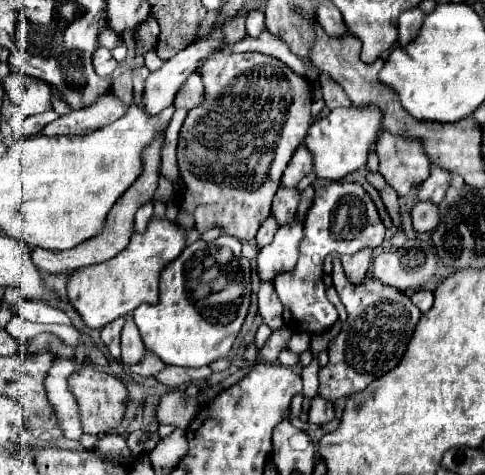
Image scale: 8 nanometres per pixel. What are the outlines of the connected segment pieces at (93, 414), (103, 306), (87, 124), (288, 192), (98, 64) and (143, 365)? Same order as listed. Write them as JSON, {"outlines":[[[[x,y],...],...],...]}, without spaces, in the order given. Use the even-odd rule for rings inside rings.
{"outlines":[[[[86,364],[80,372],[74,372],[68,378],[68,388],[78,402],[78,412],[80,412],[80,422],[82,422],[84,434],[104,436],[122,424],[124,412],[126,412],[126,402],[128,402],[128,388],[122,384],[120,378],[114,378],[106,372],[100,372],[92,364]]],[[[152,218],[144,234],[132,234],[128,248],[124,248],[114,260],[88,266],[70,276],[68,300],[80,312],[82,320],[90,328],[104,328],[108,322],[130,314],[136,306],[158,302],[160,272],[172,260],[176,260],[186,248],[186,230],[170,220]]],[[[102,94],[94,104],[76,110],[72,114],[60,116],[56,122],[50,122],[42,132],[46,136],[58,136],[58,134],[90,134],[126,114],[128,106],[114,94]]],[[[286,186],[278,188],[274,202],[272,202],[272,212],[274,212],[278,224],[288,222],[288,218],[294,218],[298,202],[300,202],[300,190],[298,188],[286,188]]],[[[100,48],[98,54],[94,54],[94,70],[98,76],[110,76],[116,68],[116,60],[112,58],[112,52],[108,48]]],[[[150,352],[142,358],[142,362],[138,366],[130,366],[130,370],[134,374],[140,374],[140,376],[156,376],[164,368],[166,368],[166,364],[160,358],[156,358],[154,354],[150,354]]]]}

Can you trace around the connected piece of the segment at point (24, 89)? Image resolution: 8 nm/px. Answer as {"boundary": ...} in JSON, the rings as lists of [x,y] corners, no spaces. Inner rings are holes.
{"boundary":[[[10,74],[4,80],[4,90],[26,116],[52,110],[52,88],[42,80],[34,80],[26,74]]]}

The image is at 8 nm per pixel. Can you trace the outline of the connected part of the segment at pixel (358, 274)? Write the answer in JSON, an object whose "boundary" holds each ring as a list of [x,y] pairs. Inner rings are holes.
{"boundary":[[[364,248],[352,256],[340,256],[344,274],[348,276],[350,282],[362,282],[366,278],[370,260],[374,258],[374,254],[378,252],[378,248]]]}

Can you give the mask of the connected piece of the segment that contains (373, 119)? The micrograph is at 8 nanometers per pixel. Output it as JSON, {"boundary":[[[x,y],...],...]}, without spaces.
{"boundary":[[[350,106],[334,108],[326,118],[314,122],[306,136],[306,146],[314,154],[314,172],[318,178],[342,180],[346,174],[366,166],[370,146],[382,132],[382,110],[376,106]]]}

